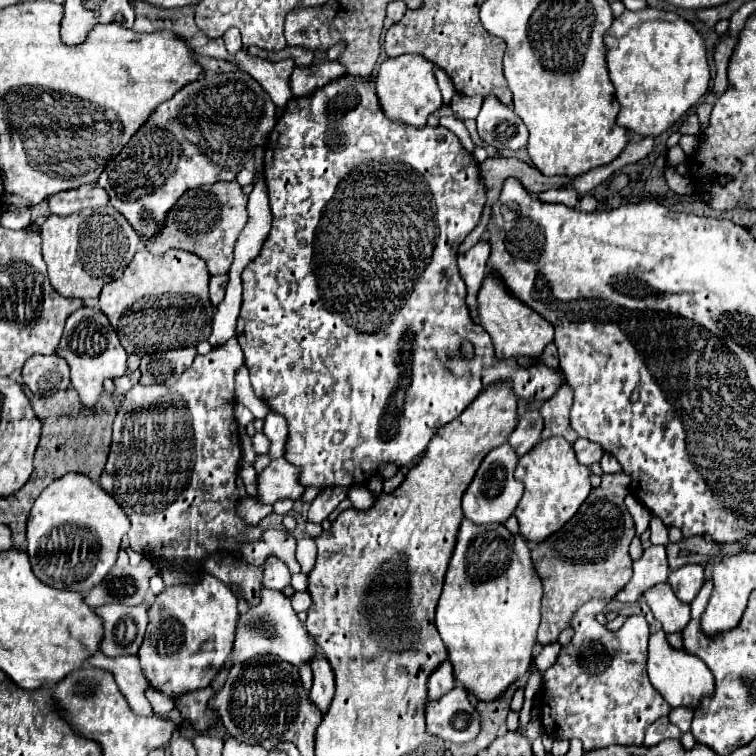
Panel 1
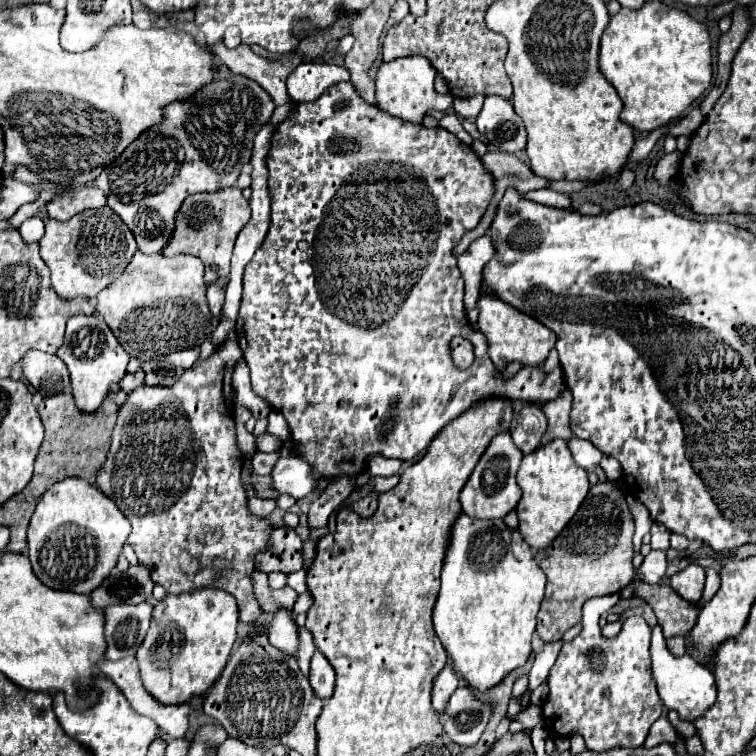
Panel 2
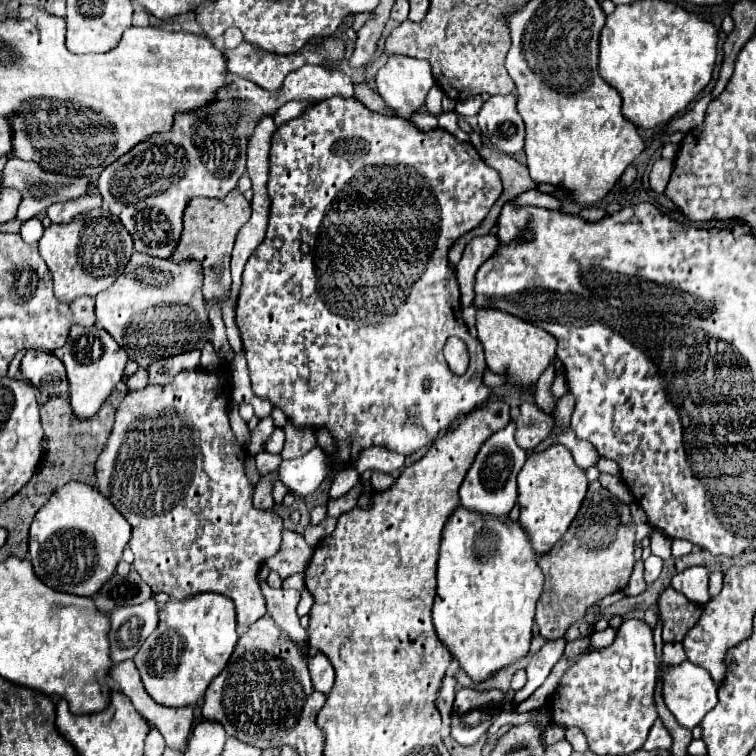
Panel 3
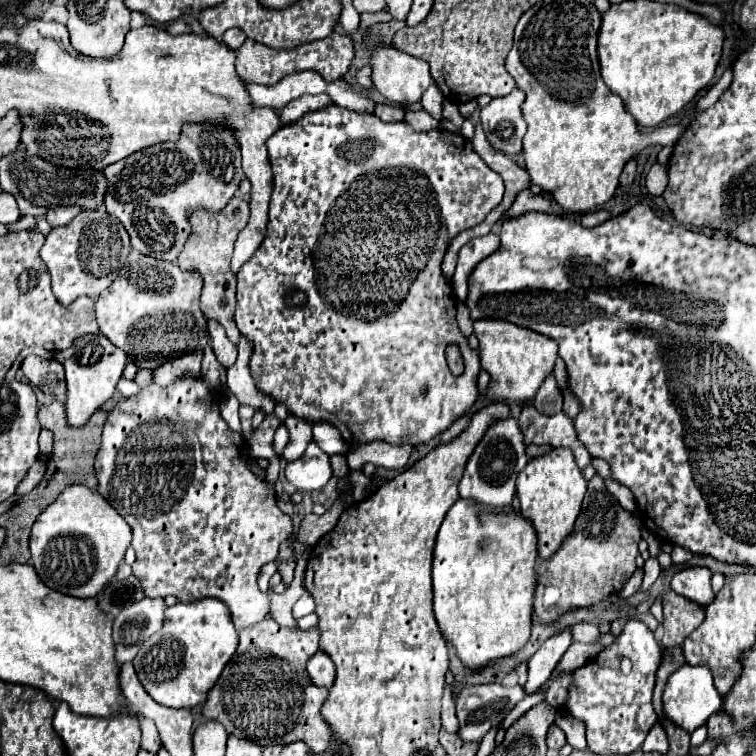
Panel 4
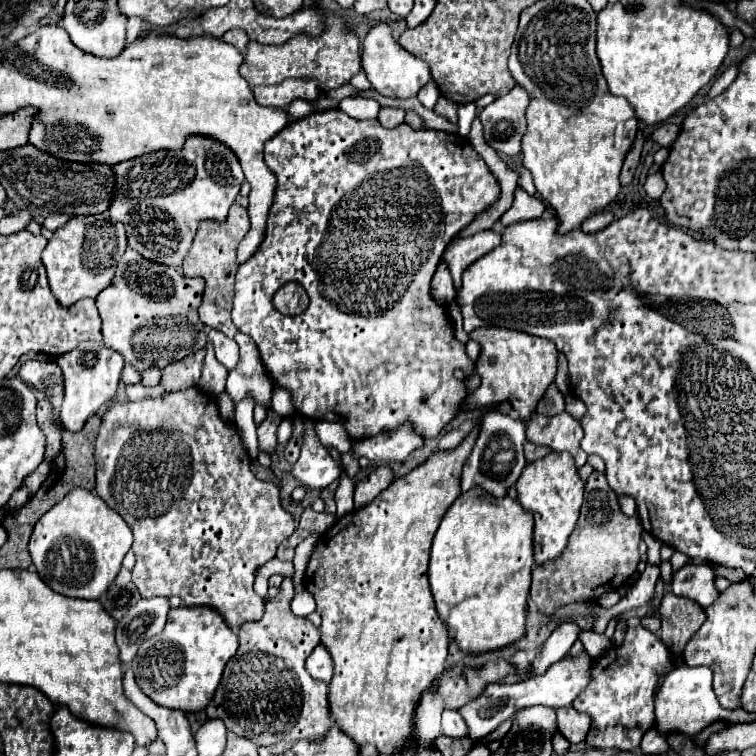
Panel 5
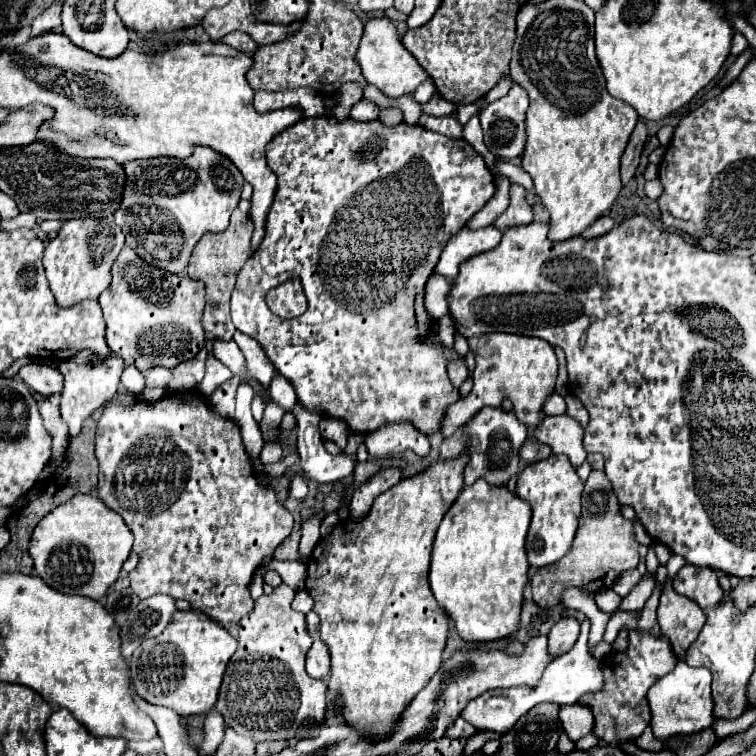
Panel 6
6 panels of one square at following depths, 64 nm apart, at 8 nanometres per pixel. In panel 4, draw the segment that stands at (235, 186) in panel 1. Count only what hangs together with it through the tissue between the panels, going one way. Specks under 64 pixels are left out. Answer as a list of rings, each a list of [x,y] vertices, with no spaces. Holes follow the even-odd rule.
[[[242,198],[230,200],[230,204],[220,212],[220,214],[212,214],[212,212],[196,212],[192,220],[192,234],[190,240],[186,242],[186,248],[180,252],[178,256],[178,266],[184,272],[200,272],[204,278],[204,290],[202,290],[202,298],[200,298],[200,308],[202,314],[208,320],[216,320],[218,324],[224,326],[228,338],[236,344],[238,342],[238,328],[234,324],[234,306],[236,306],[236,276],[232,274],[230,268],[230,258],[234,252],[234,244],[238,240],[240,230],[244,230],[244,226],[248,224],[248,204]]]

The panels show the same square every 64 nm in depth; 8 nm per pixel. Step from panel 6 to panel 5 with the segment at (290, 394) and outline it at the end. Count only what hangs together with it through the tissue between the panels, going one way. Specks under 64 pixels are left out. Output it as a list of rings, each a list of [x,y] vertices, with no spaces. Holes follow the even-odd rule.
[[[274,386],[270,408],[274,408],[274,412],[278,412],[280,416],[292,416],[294,414],[294,404],[292,404],[290,390],[286,390],[282,386]]]

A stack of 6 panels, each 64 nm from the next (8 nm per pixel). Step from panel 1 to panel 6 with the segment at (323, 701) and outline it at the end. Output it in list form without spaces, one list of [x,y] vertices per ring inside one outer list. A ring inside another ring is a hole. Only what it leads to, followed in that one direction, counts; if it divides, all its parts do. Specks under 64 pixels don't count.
[[[314,640],[306,654],[306,672],[312,678],[324,678],[330,672],[330,652],[322,640]]]

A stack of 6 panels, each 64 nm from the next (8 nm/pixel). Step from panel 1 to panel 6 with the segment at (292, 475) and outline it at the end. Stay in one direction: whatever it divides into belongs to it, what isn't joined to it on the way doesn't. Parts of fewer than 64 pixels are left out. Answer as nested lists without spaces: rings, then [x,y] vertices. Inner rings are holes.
[[[298,400],[294,404],[292,414],[296,416],[298,452],[300,452],[300,464],[304,474],[318,484],[348,478],[354,472],[356,456],[346,452],[332,456],[324,450],[319,430],[319,422],[322,418],[320,412],[304,408],[302,402]]]

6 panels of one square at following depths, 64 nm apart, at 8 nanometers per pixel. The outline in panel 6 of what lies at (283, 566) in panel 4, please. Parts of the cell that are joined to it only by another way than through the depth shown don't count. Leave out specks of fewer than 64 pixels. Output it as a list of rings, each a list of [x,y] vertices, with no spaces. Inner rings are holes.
[[[286,584],[274,588],[270,596],[260,596],[254,602],[254,610],[240,620],[238,630],[238,650],[230,658],[222,688],[218,694],[216,710],[224,716],[224,722],[234,728],[238,734],[254,738],[254,740],[290,740],[294,736],[294,728],[298,720],[306,716],[314,716],[314,720],[322,720],[322,712],[326,708],[326,684],[322,680],[314,680],[304,670],[304,656],[314,642],[306,632],[304,614],[298,614],[290,608],[294,598],[294,590]]]

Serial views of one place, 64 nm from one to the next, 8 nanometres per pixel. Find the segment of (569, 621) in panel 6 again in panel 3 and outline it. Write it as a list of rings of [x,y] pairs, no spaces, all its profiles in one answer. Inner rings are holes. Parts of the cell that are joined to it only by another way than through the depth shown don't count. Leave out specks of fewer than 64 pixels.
[[[558,638],[558,640],[548,640],[530,660],[526,672],[528,672],[528,682],[520,692],[514,692],[514,704],[520,704],[522,700],[526,700],[538,686],[542,686],[542,682],[548,678],[550,670],[554,668],[554,664],[562,658],[566,648],[566,638]]]

